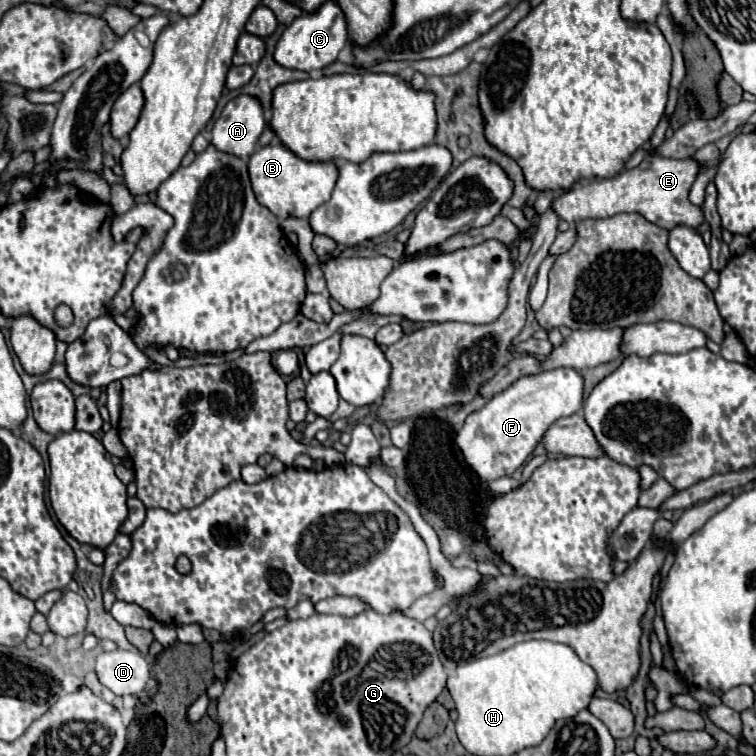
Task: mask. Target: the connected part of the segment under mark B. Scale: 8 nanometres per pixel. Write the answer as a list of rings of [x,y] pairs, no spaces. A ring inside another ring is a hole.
[[[278,139],[258,149],[250,157],[248,171],[258,203],[268,207],[278,219],[306,219],[316,207],[330,199],[334,183],[338,179],[338,167],[334,161],[304,161]]]

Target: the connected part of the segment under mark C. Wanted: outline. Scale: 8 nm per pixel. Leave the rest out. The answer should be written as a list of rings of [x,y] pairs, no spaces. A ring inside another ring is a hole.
[[[326,1],[316,11],[302,13],[286,27],[286,31],[282,33],[282,37],[276,45],[274,59],[288,69],[300,69],[300,71],[308,71],[308,73],[320,71],[326,65],[336,61],[340,49],[346,43],[348,43],[348,23],[346,23],[344,11],[340,9],[340,5],[336,1]]]

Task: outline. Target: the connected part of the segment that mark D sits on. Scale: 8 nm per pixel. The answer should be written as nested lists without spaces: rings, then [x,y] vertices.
[[[134,651],[102,653],[94,669],[102,685],[116,695],[136,695],[150,681],[150,663]]]

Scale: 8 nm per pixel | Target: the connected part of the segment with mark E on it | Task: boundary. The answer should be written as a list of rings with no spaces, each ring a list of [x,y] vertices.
[[[648,157],[648,161],[640,163],[636,169],[628,169],[628,173],[618,173],[612,179],[594,179],[584,185],[574,187],[570,193],[554,199],[556,213],[572,223],[582,219],[604,219],[618,213],[640,213],[650,223],[660,225],[664,229],[672,229],[676,225],[700,227],[706,223],[702,207],[690,203],[688,193],[690,187],[700,173],[702,163],[696,159],[664,159],[664,157]]]

